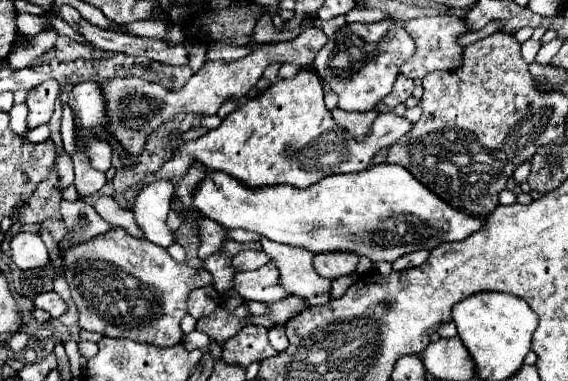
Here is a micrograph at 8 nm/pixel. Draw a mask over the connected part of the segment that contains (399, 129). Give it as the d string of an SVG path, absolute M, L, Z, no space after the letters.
M302 67L296 73L296 77L278 79L260 95L246 99L244 105L240 105L236 111L232 111L228 117L222 119L220 127L210 129L200 139L182 145L180 153L174 155L170 161L166 161L156 173L146 175L142 183L132 185L126 193L126 199L128 201L134 199L134 195L144 185L158 181L158 179L166 179L166 181L174 183L174 190L176 191L178 182L185 176L190 167L192 157L202 161L208 169L224 171L224 173L240 179L242 183L246 183L250 187L264 187L264 185L276 185L276 183L286 183L286 185L294 185L294 187L308 187L308 185L316 183L318 179L322 179L326 175L356 173L356 171L366 169L366 165L372 161L372 157L376 155L378 149L390 147L392 143L396 143L402 135L406 135L410 131L412 125L414 125L412 121L408 121L406 117L398 117L396 113L380 113L370 128L367 141L354 141L344 127L338 127L338 123L334 123L330 111L326 109L324 93L322 93L322 81L318 79L318 75L312 71L312 67Z

